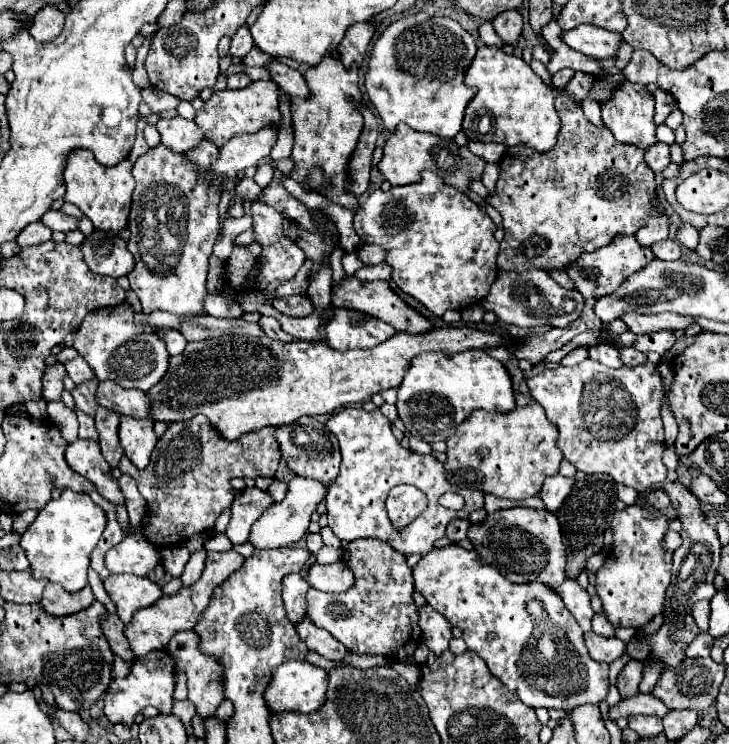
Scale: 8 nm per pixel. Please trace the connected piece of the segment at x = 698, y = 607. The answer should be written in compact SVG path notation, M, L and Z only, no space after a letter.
M696 602L692 606L692 618L700 626L700 630L708 630L708 620L710 620L710 602Z

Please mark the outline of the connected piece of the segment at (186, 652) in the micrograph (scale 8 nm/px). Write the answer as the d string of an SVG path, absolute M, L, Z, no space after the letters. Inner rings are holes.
M192 630L174 634L168 654L188 676L188 700L196 706L196 714L202 720L214 718L224 696L220 694L220 686L212 686L212 662L204 662L204 654L196 650L196 634Z

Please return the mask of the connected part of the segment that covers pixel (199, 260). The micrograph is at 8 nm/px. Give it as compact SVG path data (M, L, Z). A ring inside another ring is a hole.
M266 126L254 134L236 134L220 150L206 174L198 172L198 164L186 154L174 152L164 144L150 148L134 162L136 188L128 216L128 250L134 256L134 270L128 274L130 288L136 292L142 312L166 310L176 316L202 314L202 298L206 296L206 274L212 246L220 232L220 194L222 180L230 180L242 168L256 166L260 158L270 156L278 132Z

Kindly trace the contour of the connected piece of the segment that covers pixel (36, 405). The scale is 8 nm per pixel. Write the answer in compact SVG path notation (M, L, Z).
M40 398L40 400L28 400L22 404L26 408L26 412L34 418L46 418L46 400Z

